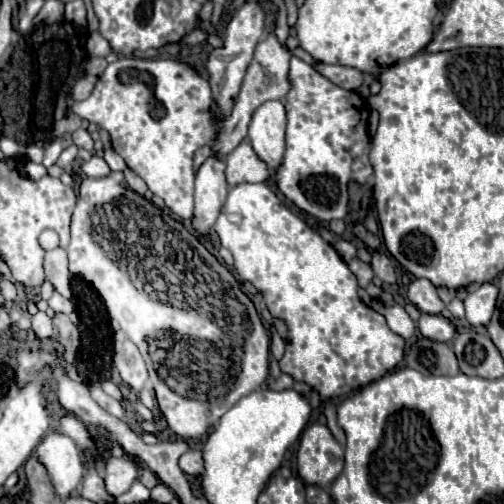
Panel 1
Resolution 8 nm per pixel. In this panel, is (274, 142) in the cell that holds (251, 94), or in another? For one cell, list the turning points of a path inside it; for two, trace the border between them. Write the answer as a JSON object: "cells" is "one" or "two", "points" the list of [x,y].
{"cells":"two","points":[[247,138],[248,129],[254,111],[256,111],[256,109],[258,109],[260,105],[266,103],[266,101],[280,100],[281,102],[283,102]]}

